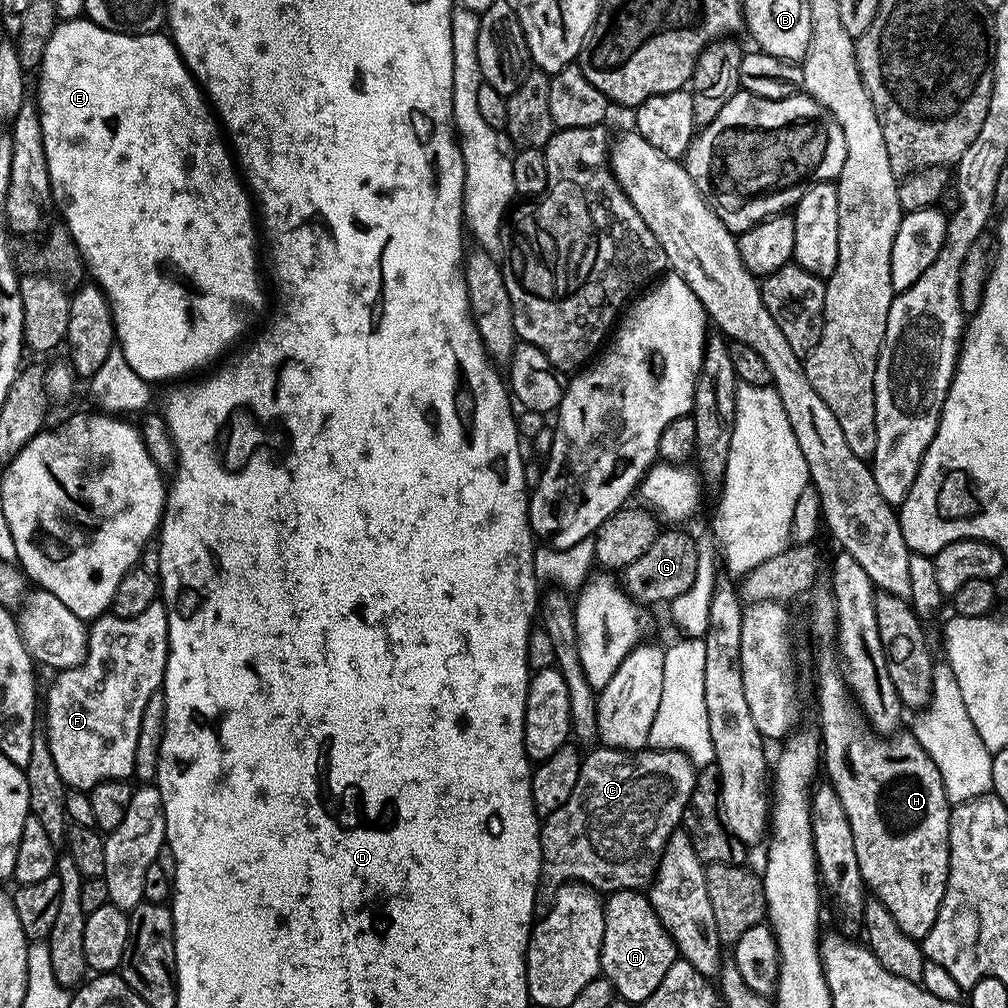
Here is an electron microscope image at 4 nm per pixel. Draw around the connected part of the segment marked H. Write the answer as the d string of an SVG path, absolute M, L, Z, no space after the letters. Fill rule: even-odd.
M820 582L811 589L811 596L812 632L816 635L817 642L820 643L820 689L817 690L816 696L820 699L818 735L822 741L822 768L823 771L828 771L829 777L827 776L827 779L830 781L833 790L838 794L838 798L842 798L842 810L846 810L846 818L850 818L850 830L854 830L854 851L858 854L858 870L862 874L865 887L875 899L882 902L882 906L886 906L886 910L890 910L890 914L894 914L894 922L898 922L898 927L901 928L904 934L915 940L923 941L924 936L930 934L930 930L938 918L938 910L944 900L944 892L948 888L948 819L952 816L952 808L948 803L948 795L944 789L942 774L938 774L938 766L934 766L934 762L930 762L930 758L924 753L922 746L916 741L916 737L912 735L911 731L900 730L895 734L877 734L872 730L860 732L863 728L866 728L864 713L860 711L851 690L848 689L848 684L844 681L843 671L838 667L838 653L834 647L836 627L838 626L834 594L827 583Z

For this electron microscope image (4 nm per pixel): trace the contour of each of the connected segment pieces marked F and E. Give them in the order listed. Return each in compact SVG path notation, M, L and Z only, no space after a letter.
M155 602L142 614L132 618L120 618L111 614L96 617L88 624L88 658L76 668L65 668L57 671L48 688L48 728L46 735L48 745L54 754L54 766L58 766L58 774L62 774L62 782L69 789L87 792L104 780L128 780L136 770L138 754L138 726L142 726L142 710L146 710L146 702L150 702L150 694L161 691L164 682L164 671L168 661L168 611L163 603Z
M87 18L66 20L57 23L54 34L50 34L38 75L40 85L34 88L34 103L42 122L42 142L46 146L52 200L60 207L59 219L68 227L68 233L80 248L87 275L108 296L112 324L116 327L115 343L124 352L130 368L149 382L176 382L199 373L196 372L199 368L207 369L215 365L225 353L241 343L244 312L260 312L264 308L264 288L260 285L260 268L256 265L258 220L254 215L249 189L234 163L229 141L218 123L218 117L203 88L196 83L192 71L184 64L171 35L159 31L132 36L128 32L106 30Z

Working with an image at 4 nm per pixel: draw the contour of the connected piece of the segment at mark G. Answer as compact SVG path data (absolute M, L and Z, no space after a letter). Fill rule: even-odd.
M684 530L661 531L656 537L654 546L638 558L638 562L631 564L629 568L623 569L622 584L629 596L641 605L664 604L667 605L674 598L686 594L694 582L694 574L698 570L698 558L700 552L696 544L687 536Z

